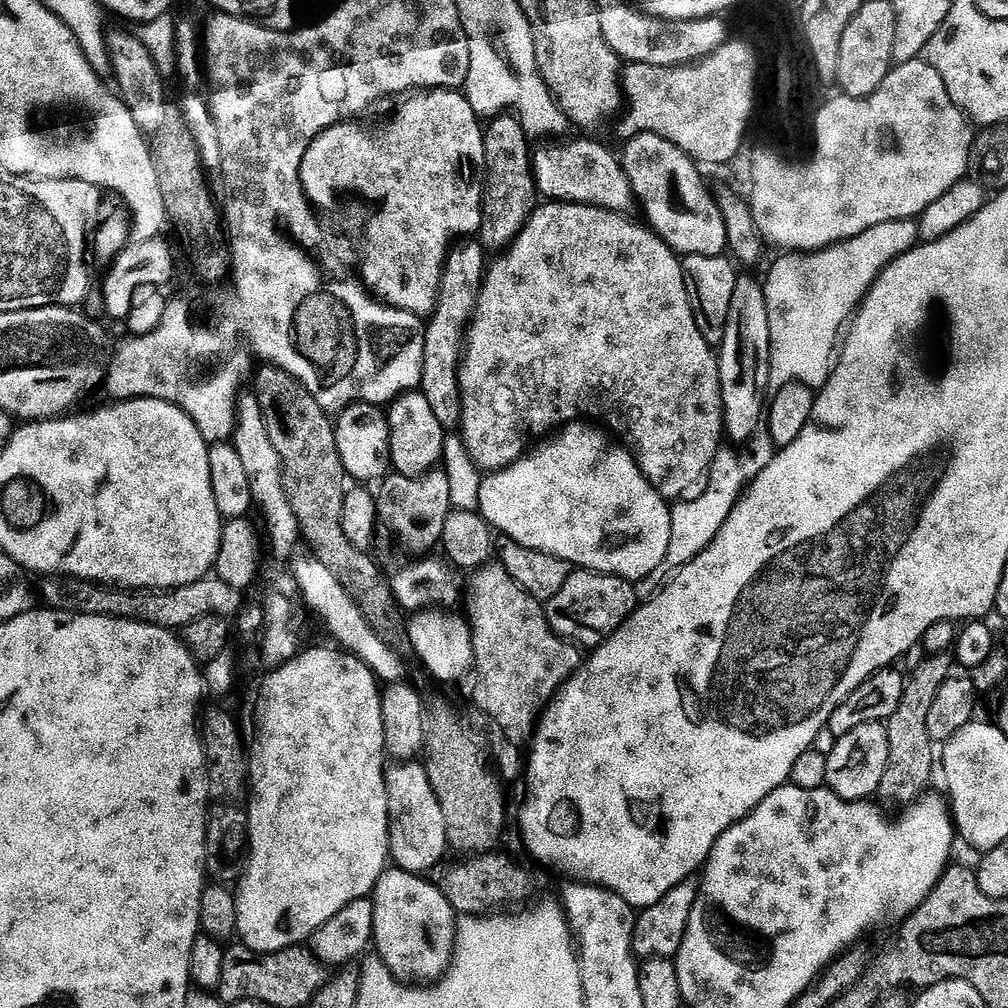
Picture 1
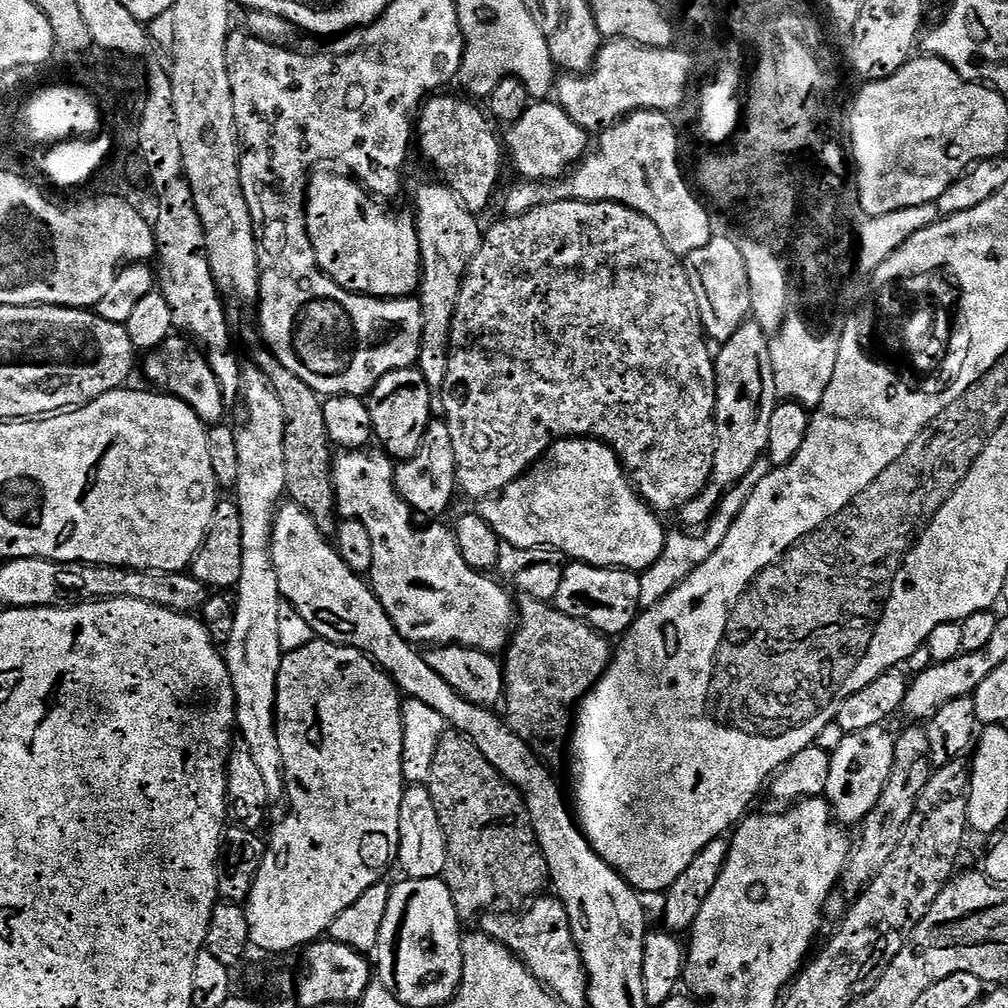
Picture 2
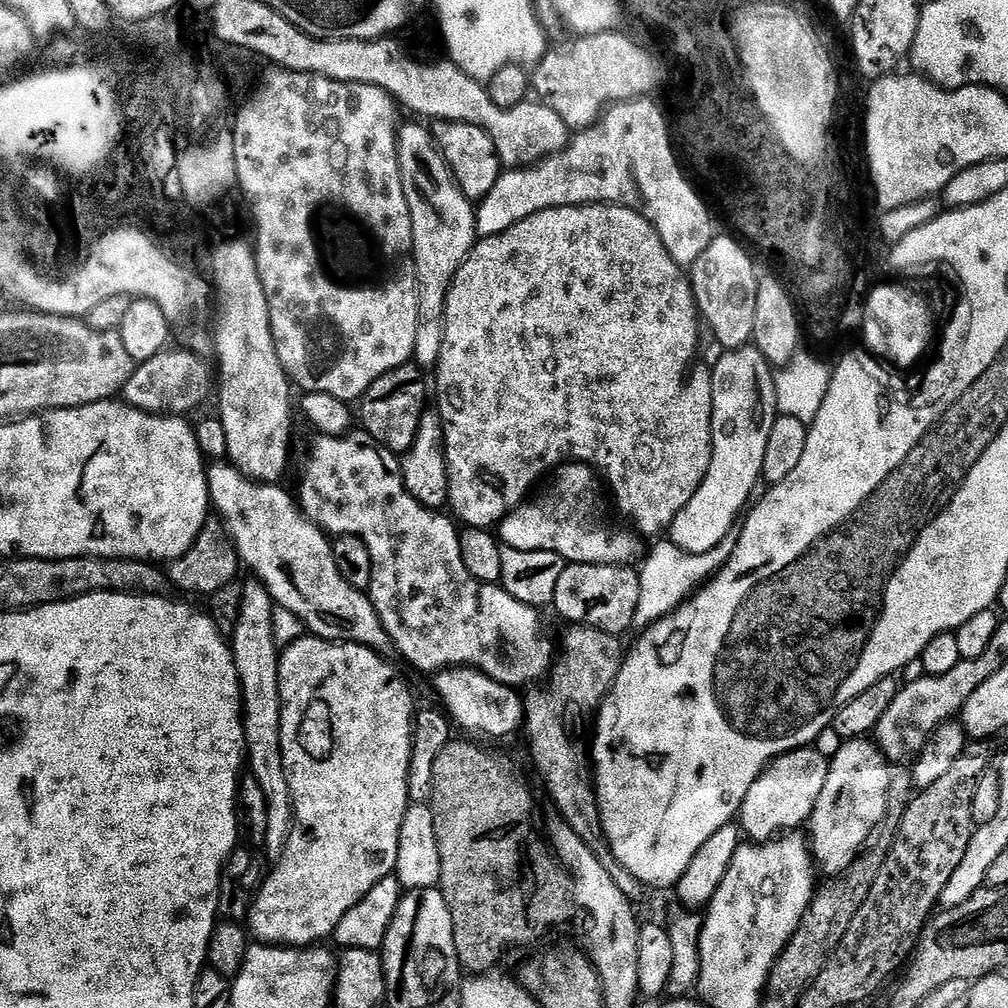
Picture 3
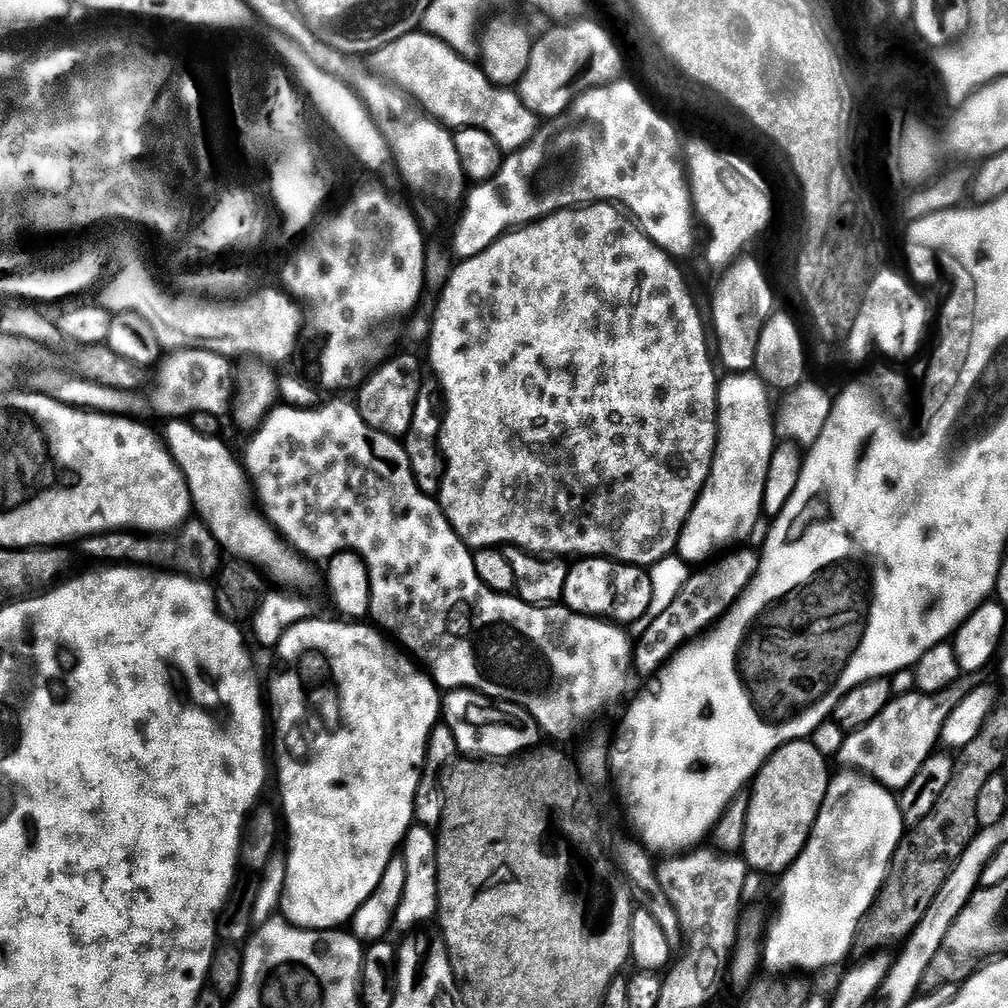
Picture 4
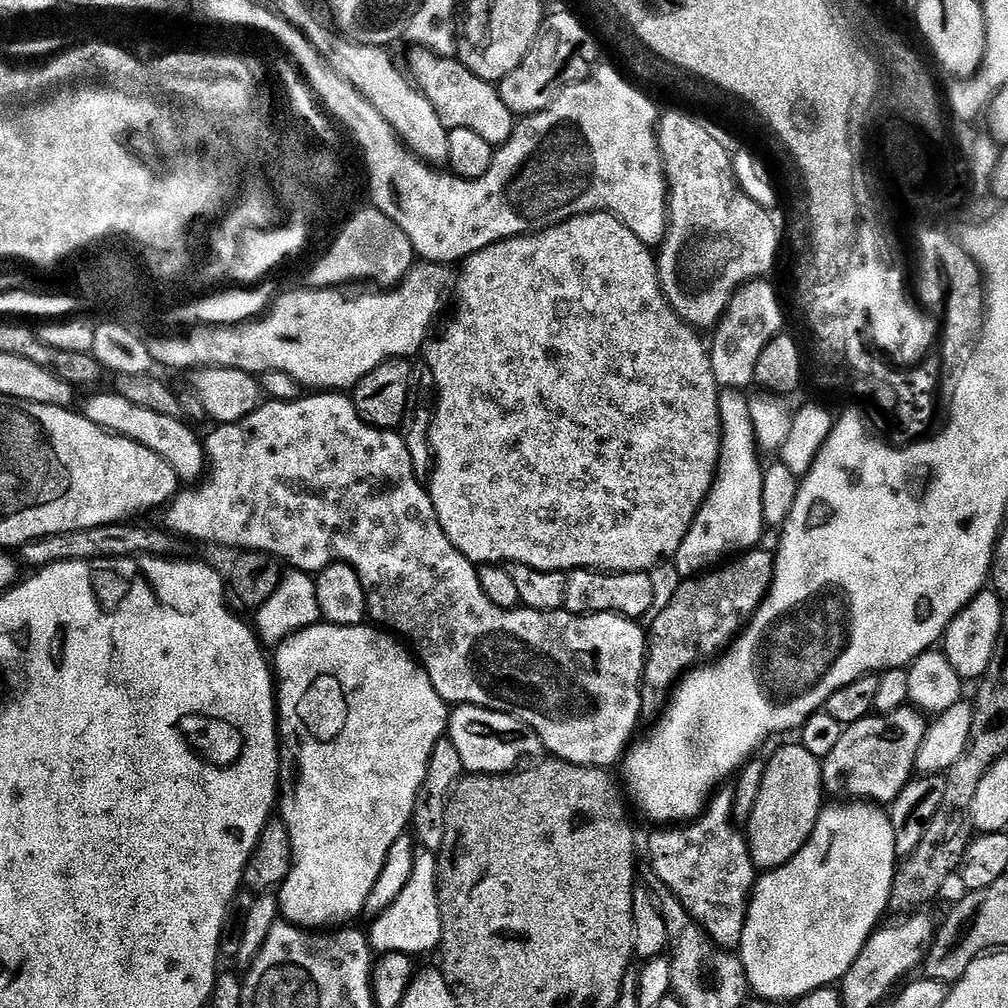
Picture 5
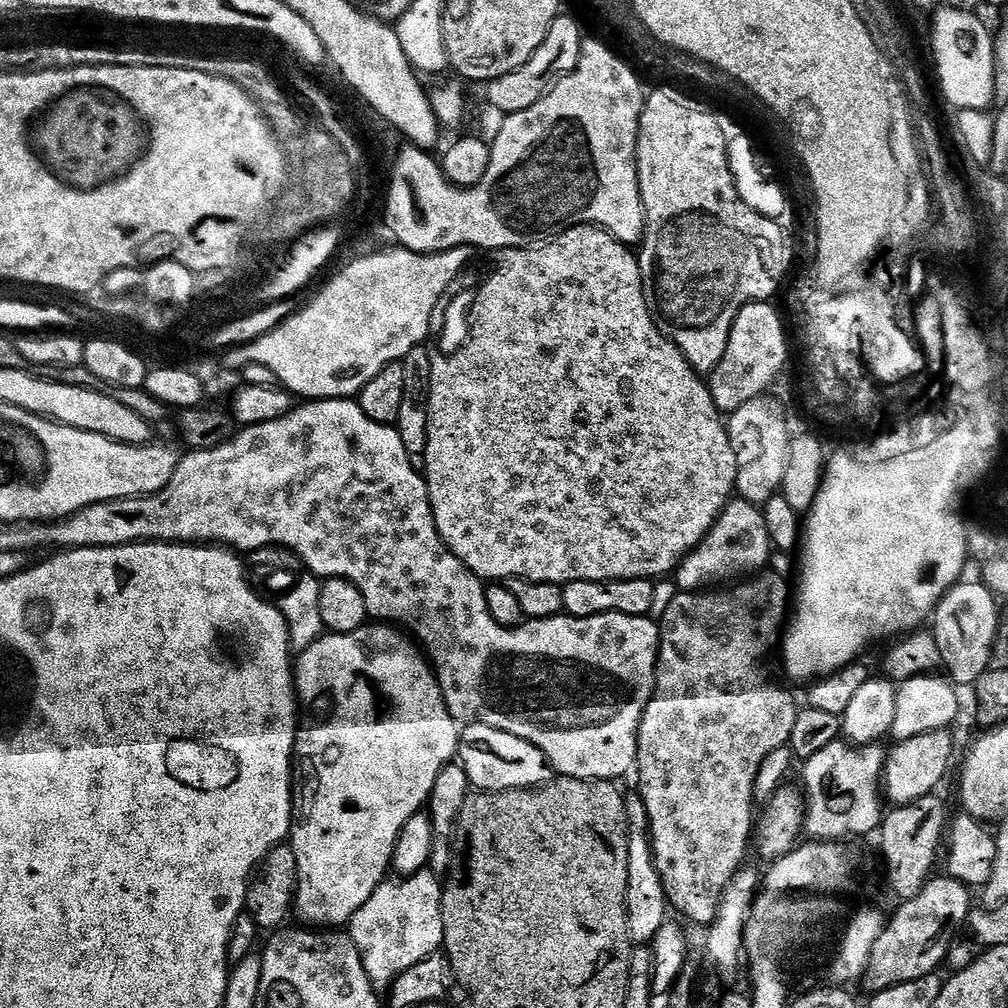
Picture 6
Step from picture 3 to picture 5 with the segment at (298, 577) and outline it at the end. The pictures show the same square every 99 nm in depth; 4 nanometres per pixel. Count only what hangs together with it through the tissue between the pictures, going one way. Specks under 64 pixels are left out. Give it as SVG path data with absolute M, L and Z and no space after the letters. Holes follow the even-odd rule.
M115 390L104 392L101 396L92 396L82 407L82 414L94 426L104 428L116 436L125 436L158 454L174 469L176 475L184 482L196 482L206 472L206 448L191 432L183 419L175 420L162 414L154 414L154 410L146 410L146 406L138 406L126 398L122 398Z

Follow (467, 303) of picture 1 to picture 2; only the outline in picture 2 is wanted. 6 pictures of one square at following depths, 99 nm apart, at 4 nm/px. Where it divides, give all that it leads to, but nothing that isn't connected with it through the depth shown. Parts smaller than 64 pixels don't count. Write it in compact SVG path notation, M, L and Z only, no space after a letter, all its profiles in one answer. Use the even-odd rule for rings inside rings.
M420 184L416 188L416 230L420 238L420 286L418 299L420 309L424 311L424 333L420 347L418 367L424 375L428 387L433 390L444 388L444 380L448 377L448 350L452 343L452 320L456 317L456 303L460 297L460 288L464 284L464 277L468 275L468 266L480 252L482 243L482 228L475 215L464 207L460 197L446 184Z

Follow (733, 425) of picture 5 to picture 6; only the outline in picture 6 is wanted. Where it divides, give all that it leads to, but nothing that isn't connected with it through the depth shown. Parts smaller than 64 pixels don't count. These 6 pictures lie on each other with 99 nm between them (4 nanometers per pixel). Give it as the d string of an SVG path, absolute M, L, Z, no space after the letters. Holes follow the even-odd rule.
M738 498L731 501L720 513L715 526L704 536L697 548L693 548L677 565L674 582L679 591L701 591L740 574L765 569L762 567L769 560L770 554L771 540L761 509Z

